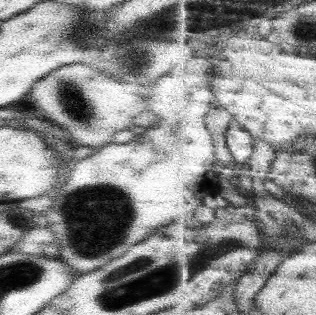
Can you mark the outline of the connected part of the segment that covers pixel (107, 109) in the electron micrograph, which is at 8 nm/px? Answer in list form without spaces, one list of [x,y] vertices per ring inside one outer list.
[[[83,63],[59,67],[39,79],[29,90],[31,103],[43,111],[47,121],[67,127],[65,135],[71,135],[75,143],[99,149],[111,141],[111,135],[131,127],[133,117],[145,111],[145,97],[127,89],[118,79],[103,75]]]

